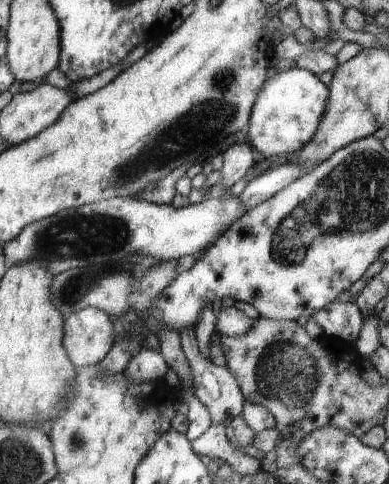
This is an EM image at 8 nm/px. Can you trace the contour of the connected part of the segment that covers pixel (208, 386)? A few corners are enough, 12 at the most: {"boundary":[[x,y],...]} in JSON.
{"boundary":[[194,330],[179,333],[192,393],[212,423],[241,416],[235,375],[202,355]]}

